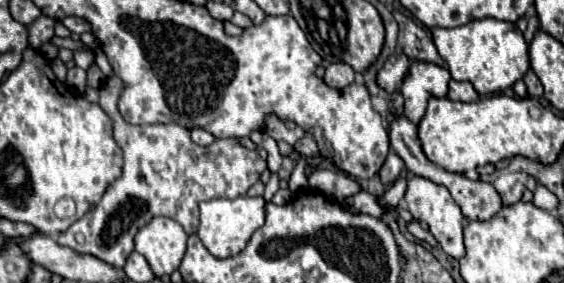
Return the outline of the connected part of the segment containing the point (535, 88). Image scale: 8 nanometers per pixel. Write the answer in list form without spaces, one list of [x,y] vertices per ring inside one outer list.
[[[529,70],[529,72],[525,74],[523,82],[527,84],[527,92],[529,92],[531,98],[541,98],[541,96],[543,96],[543,86],[541,86],[541,82],[539,82],[539,78],[535,76],[533,70]]]

